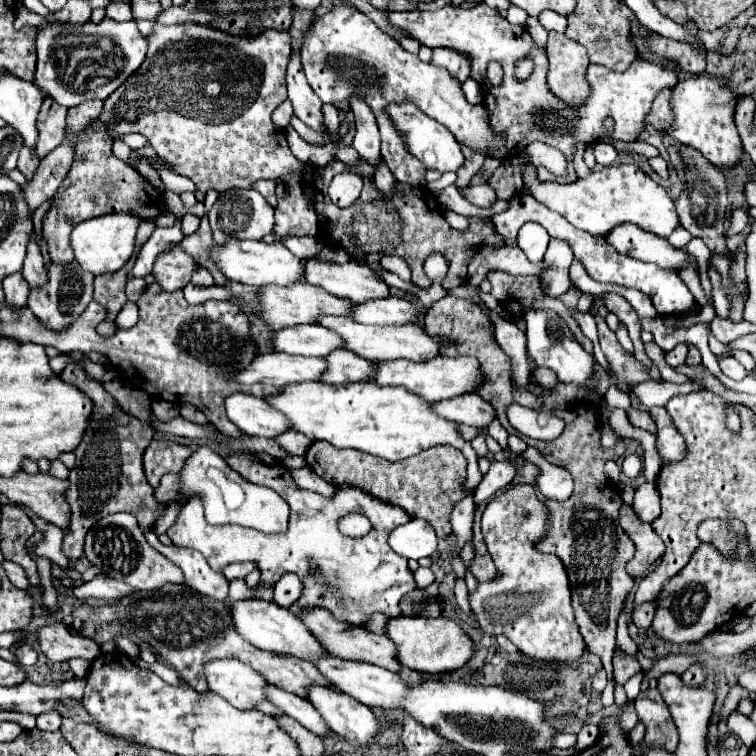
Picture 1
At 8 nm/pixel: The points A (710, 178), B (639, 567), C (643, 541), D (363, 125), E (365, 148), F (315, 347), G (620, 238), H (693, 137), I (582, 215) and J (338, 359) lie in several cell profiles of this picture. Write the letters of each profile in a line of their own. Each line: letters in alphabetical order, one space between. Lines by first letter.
A
B C
D E
F
G
H
I
J

